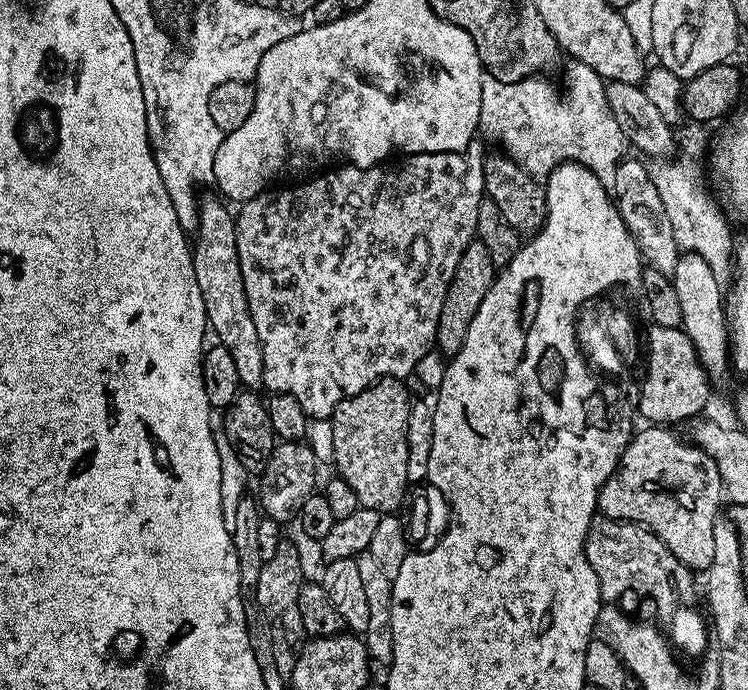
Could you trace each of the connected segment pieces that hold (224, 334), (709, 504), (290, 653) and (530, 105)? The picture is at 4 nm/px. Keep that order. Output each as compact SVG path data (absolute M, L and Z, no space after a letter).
M213 195L208 201L200 204L198 226L194 233L194 243L191 245L190 270L194 278L198 278L198 290L202 290L202 302L206 306L208 327L213 333L216 331L215 339L220 345L230 350L230 358L234 358L234 366L238 370L241 385L248 390L260 390L264 388L264 355L262 342L258 342L258 329L254 326L254 318L250 318L250 306L246 302L246 286L242 282L242 266L238 262L236 222L233 213L231 211L228 213L229 205L219 195Z
M644 426L633 435L618 466L606 478L596 500L599 515L609 520L631 521L648 528L690 570L707 570L714 562L714 522L721 511L722 485L712 458L687 439L675 436L664 426Z
M288 538L281 539L280 545L269 561L264 562L258 574L256 602L260 615L268 627L270 650L274 650L274 663L282 673L291 673L298 662L298 654L306 643L306 633L302 626L302 613L298 610L298 594L306 582L304 568L300 565L300 548L291 544Z
M573 63L572 69L564 76L564 96L548 80L533 78L518 82L502 82L485 74L482 78L482 106L478 128L492 140L501 144L503 155L515 164L520 164L528 173L537 178L546 178L559 164L581 164L586 166L600 180L611 182L620 161L625 159L626 141L618 122L610 114L601 78L590 66Z

